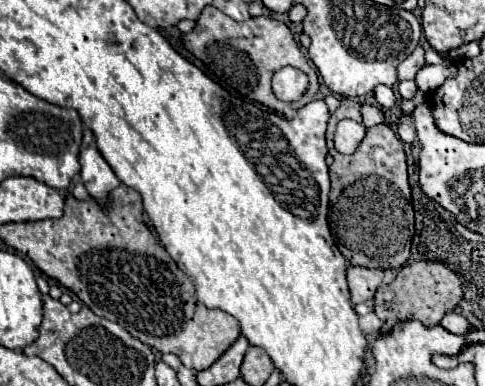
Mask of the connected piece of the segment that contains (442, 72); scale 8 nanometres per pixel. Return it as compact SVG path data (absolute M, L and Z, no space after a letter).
M448 58L448 60L446 60L444 64L440 64L440 66L424 64L424 66L418 70L414 82L416 82L418 90L422 90L422 92L432 92L432 90L438 88L446 78L450 78L454 72L456 72L454 60Z

